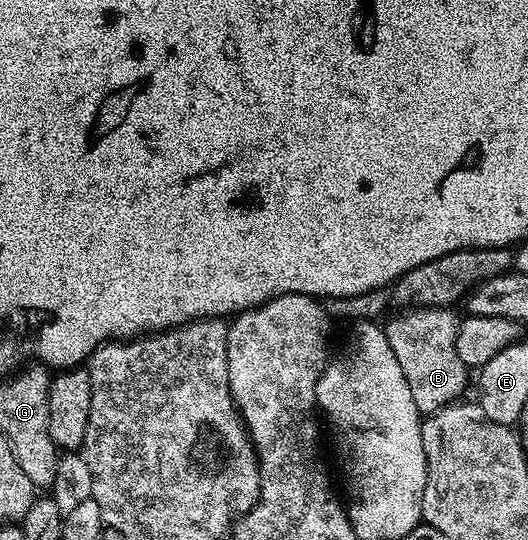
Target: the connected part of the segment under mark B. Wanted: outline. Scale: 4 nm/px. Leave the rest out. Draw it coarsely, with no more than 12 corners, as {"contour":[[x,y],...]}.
{"contour":[[405,308],[383,326],[423,416],[464,395],[449,308]]}

